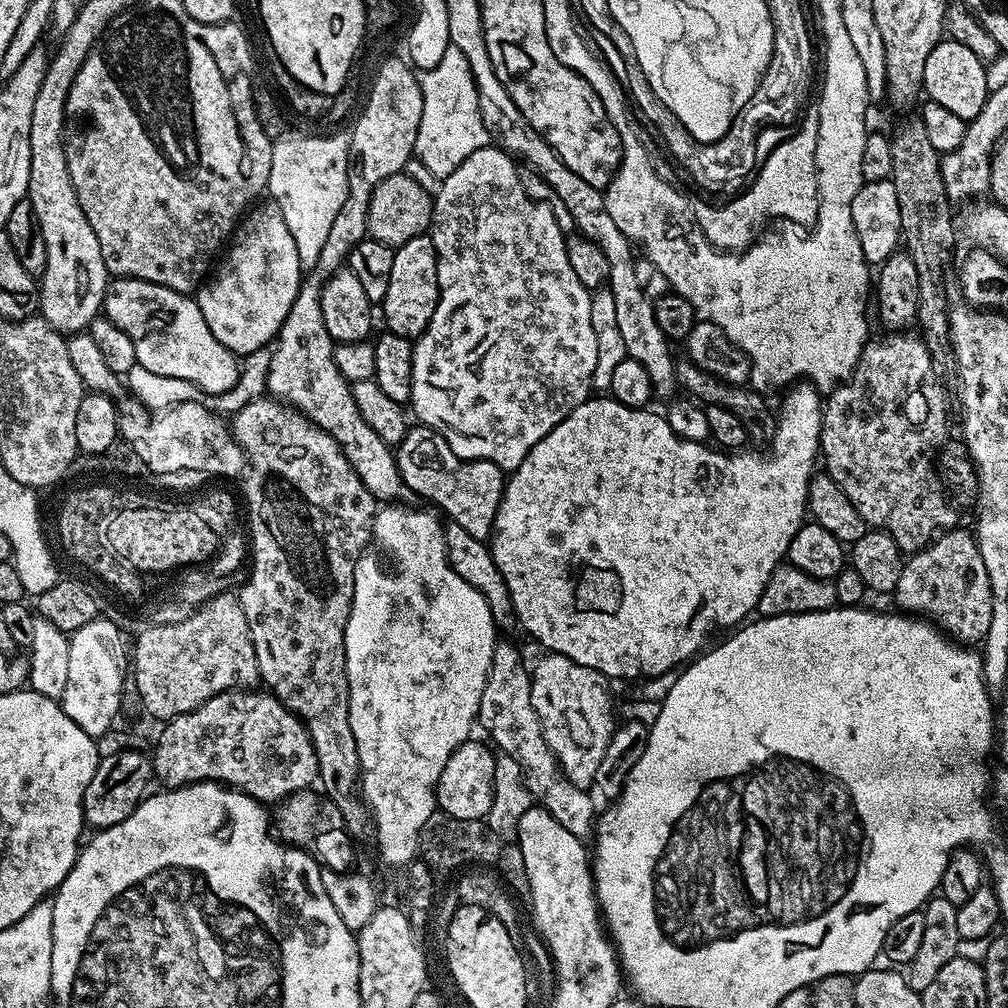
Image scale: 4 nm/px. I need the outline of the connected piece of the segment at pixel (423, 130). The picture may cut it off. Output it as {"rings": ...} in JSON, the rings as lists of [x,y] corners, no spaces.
{"rings":[[[449,45],[438,64],[417,77],[422,90],[422,119],[418,126],[413,155],[435,177],[441,180],[453,173],[475,150],[487,147],[491,136],[482,122],[473,72],[462,50]]]}

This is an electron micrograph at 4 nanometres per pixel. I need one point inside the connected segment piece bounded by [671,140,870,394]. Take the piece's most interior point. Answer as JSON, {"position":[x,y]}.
{"position":[795,306]}

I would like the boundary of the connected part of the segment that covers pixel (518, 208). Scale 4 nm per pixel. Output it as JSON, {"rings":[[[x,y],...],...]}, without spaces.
{"rings":[[[500,188],[494,192],[456,192],[456,204],[450,202],[448,208],[433,203],[430,235],[436,251],[439,302],[427,324],[427,330],[415,341],[412,350],[410,408],[411,411],[412,408],[416,411],[416,416],[420,419],[417,421],[423,427],[433,428],[438,434],[442,434],[442,438],[446,438],[450,450],[459,460],[489,460],[508,474],[519,466],[522,458],[526,458],[526,454],[530,454],[534,445],[542,442],[542,438],[546,438],[546,434],[554,430],[554,426],[558,426],[574,409],[589,399],[598,358],[598,338],[594,338],[594,326],[585,323],[580,329],[576,329],[582,324],[582,314],[587,313],[592,301],[592,292],[584,288],[570,266],[565,244],[566,236],[560,232],[558,222],[544,204],[534,200],[531,195],[522,196],[522,189],[518,188],[518,192],[500,192]]]}

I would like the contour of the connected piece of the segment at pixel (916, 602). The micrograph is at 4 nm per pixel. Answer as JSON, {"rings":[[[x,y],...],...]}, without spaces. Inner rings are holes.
{"rings":[[[953,528],[941,533],[923,550],[913,553],[901,565],[892,591],[901,611],[932,621],[960,644],[981,643],[992,617],[992,592],[984,560],[975,537]]]}

